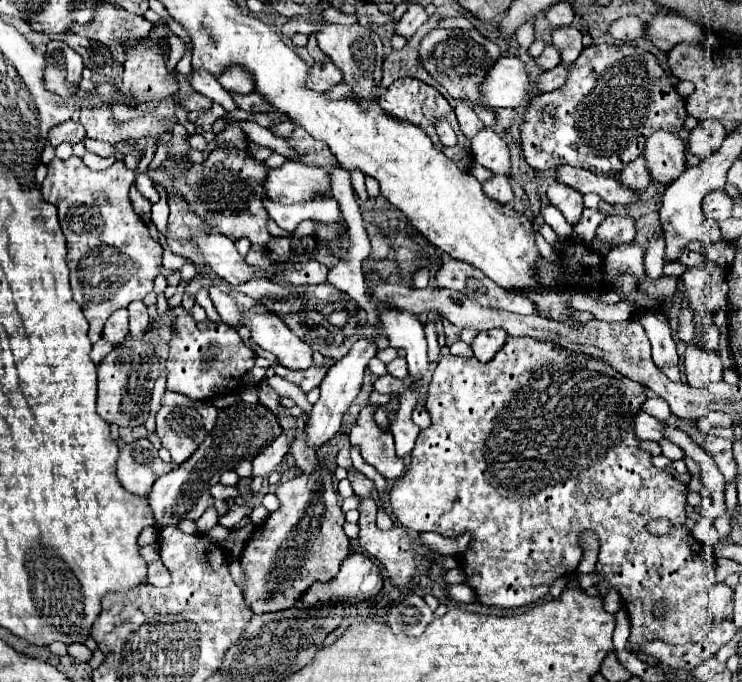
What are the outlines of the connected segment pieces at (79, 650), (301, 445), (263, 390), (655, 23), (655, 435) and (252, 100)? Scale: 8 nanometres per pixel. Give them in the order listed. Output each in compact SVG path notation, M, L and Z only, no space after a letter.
M68 644L68 654L80 662L86 662L88 658L92 658L92 652L84 644Z
M300 432L300 436L292 442L290 452L292 452L292 456L294 456L298 468L300 468L304 474L312 474L312 472L318 470L320 462L318 462L318 458L316 458L316 452L310 450L310 448L306 448L306 434L304 434L304 432Z
M260 382L260 384L258 384L258 402L264 404L266 408L270 408L274 414L284 412L284 408L280 406L278 400L280 400L280 396L278 396L266 382Z
M656 14L646 24L646 36L650 42L654 42L656 48L664 52L668 52L678 42L703 44L706 40L705 33L698 28L698 24L678 14Z
M638 412L634 416L634 436L638 440L660 440L662 438L662 422L646 412Z
M230 92L230 94L232 94L232 98L234 98L234 102L236 102L236 106L240 110L246 110L246 112L252 112L252 114L256 114L256 112L270 112L272 110L270 102L258 92L250 92L246 96L238 94L238 92Z

